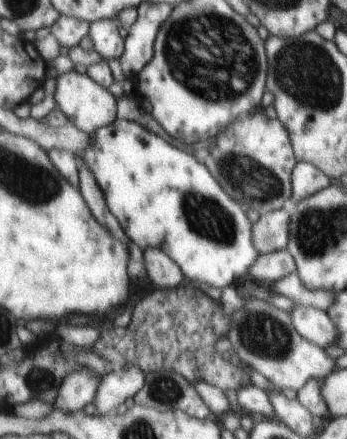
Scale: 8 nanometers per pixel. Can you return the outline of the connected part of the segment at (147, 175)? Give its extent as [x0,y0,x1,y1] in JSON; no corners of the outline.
[76,118,260,289]

